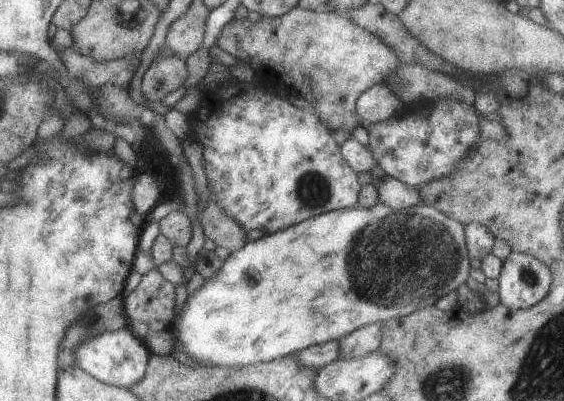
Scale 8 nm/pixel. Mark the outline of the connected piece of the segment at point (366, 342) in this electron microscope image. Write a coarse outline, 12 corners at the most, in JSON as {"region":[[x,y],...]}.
{"region":[[384,321],[362,326],[340,344],[342,358],[379,351]]}

